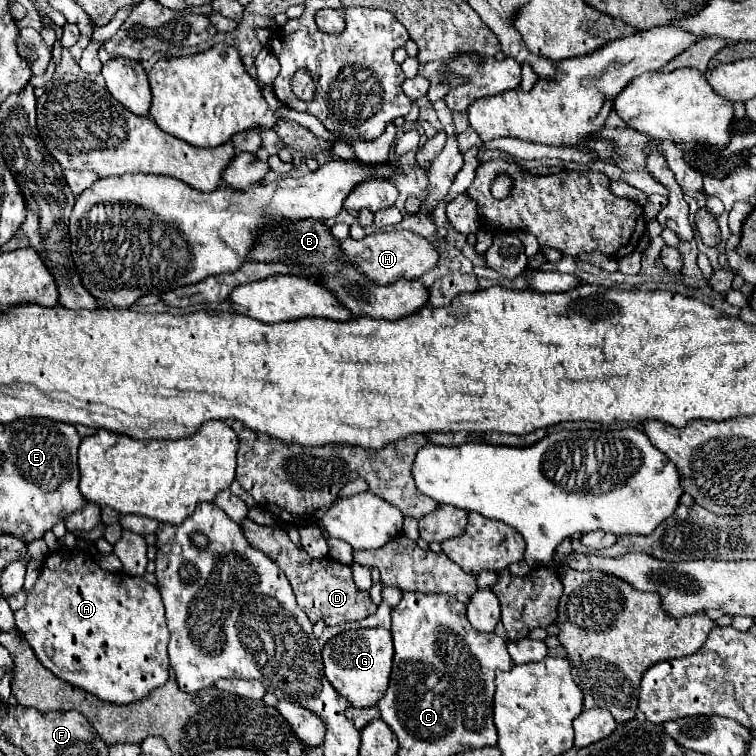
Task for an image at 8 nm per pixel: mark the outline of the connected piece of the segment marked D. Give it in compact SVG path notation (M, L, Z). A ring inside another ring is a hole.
M248 517L242 519L240 527L242 527L244 535L248 537L248 543L252 547L260 549L262 553L266 553L286 573L286 577L294 589L298 607L310 617L312 623L316 623L318 619L324 619L326 625L342 625L346 621L364 619L376 611L376 605L372 603L368 591L360 591L354 585L352 571L348 565L342 565L330 557L312 559L302 547L296 547L288 539L286 531L280 527L264 527L264 525L250 521Z

